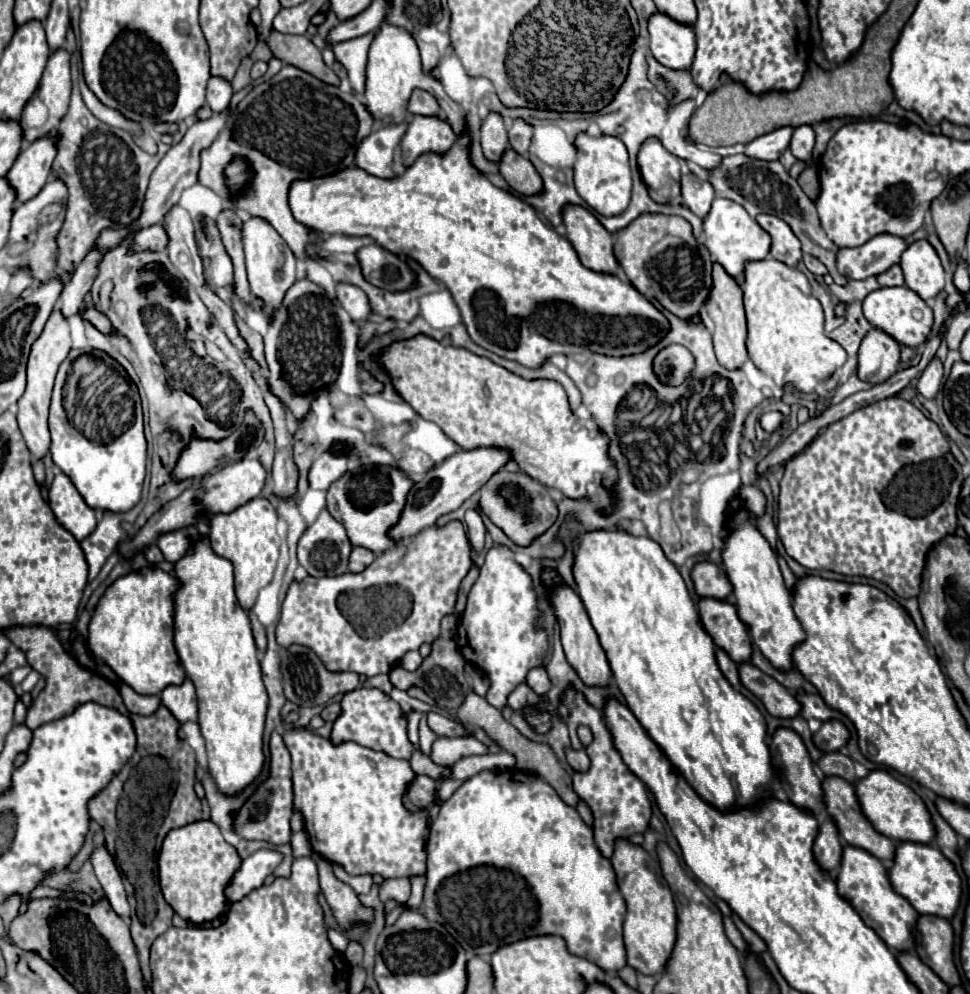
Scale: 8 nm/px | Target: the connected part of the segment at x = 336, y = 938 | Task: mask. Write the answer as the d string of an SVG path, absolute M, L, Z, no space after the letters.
M328 928L328 930L326 930L326 934L328 934L328 940L330 940L332 948L334 948L338 954L342 954L342 956L344 956L344 950L346 950L346 944L348 944L346 936L344 936L342 932L334 930L334 928Z

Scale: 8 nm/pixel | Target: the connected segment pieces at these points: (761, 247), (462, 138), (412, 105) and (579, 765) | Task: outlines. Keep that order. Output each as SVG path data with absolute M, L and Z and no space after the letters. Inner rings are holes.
M714 198L708 216L704 218L704 234L706 234L706 248L712 252L712 258L724 266L724 270L742 280L744 278L744 264L750 260L766 258L770 250L770 236L760 224L750 218L750 214L736 202L728 198Z
M470 130L462 132L446 154L422 154L404 174L394 178L378 178L352 166L332 176L294 180L290 186L292 216L318 234L370 236L388 252L414 258L452 294L462 322L478 346L502 358L516 360L526 368L540 368L554 354L634 356L664 340L670 330L668 318L618 276L586 268L572 244L544 224L530 204L496 188L472 164L468 144L472 144Z
M414 90L410 100L408 100L408 112L410 114L422 114L422 116L438 116L440 114L440 106L436 102L436 98L432 94L428 94L426 90Z
M568 748L566 750L566 760L568 760L568 764L576 772L588 772L588 768L590 768L590 760L588 760L588 756L586 756L584 750L572 750L572 748Z

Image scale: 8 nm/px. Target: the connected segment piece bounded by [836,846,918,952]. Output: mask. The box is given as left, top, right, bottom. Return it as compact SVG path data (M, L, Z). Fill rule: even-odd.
M844 846L842 852L842 864L836 876L836 886L838 894L846 898L852 908L860 914L860 918L892 948L898 952L906 952L914 946L912 936L914 936L914 924L918 918L918 912L910 906L906 898L896 894L888 882L886 866L872 856L870 852L856 848L856 846Z

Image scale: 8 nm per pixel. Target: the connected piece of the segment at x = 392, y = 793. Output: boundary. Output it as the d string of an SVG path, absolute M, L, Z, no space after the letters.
M292 728L284 732L282 738L292 756L294 810L302 814L304 828L316 854L332 864L340 864L352 876L380 874L388 880L426 872L426 810L408 814L402 806L402 792L414 778L414 772L406 760L396 760L384 752L376 752L352 742L332 744L332 740L322 738L310 728Z

